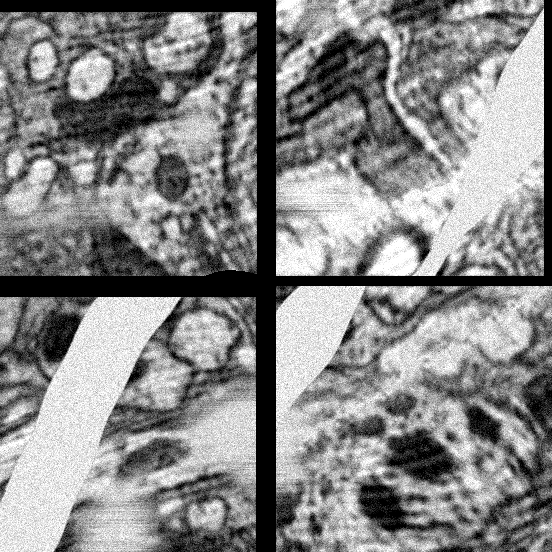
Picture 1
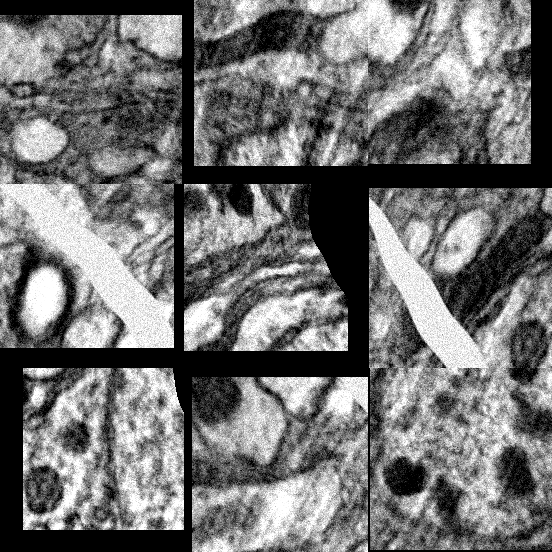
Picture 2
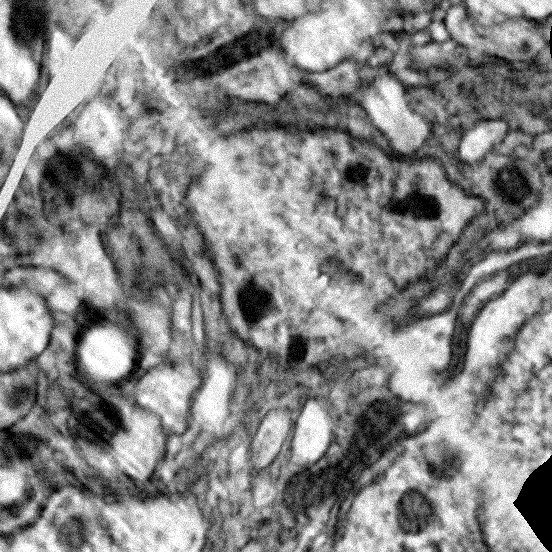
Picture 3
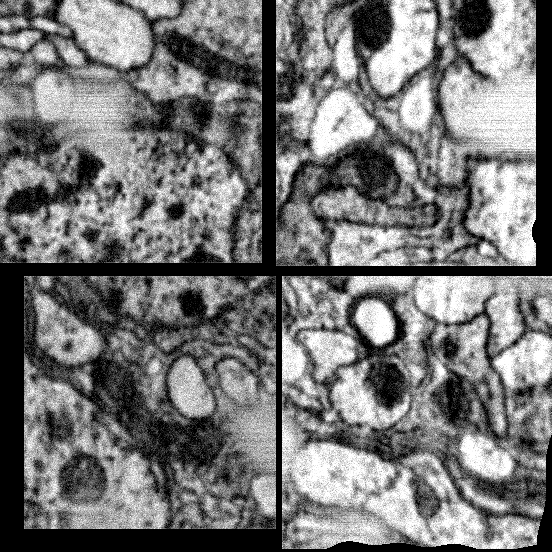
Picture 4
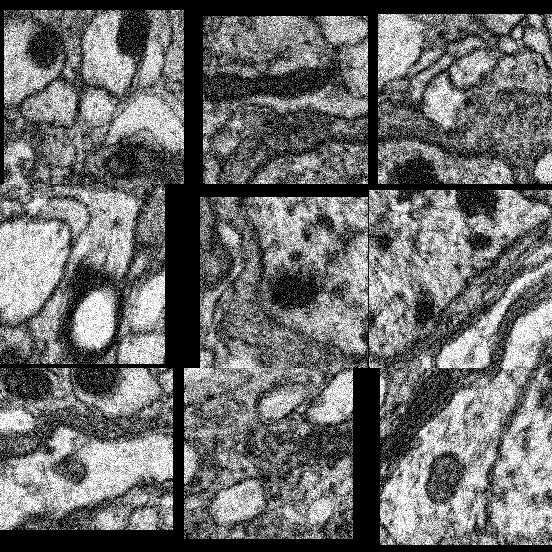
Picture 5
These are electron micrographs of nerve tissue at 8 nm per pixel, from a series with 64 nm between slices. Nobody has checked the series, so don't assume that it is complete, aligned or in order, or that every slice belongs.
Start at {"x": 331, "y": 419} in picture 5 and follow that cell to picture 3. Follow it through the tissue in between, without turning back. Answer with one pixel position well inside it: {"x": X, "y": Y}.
{"x": 314, "y": 425}

